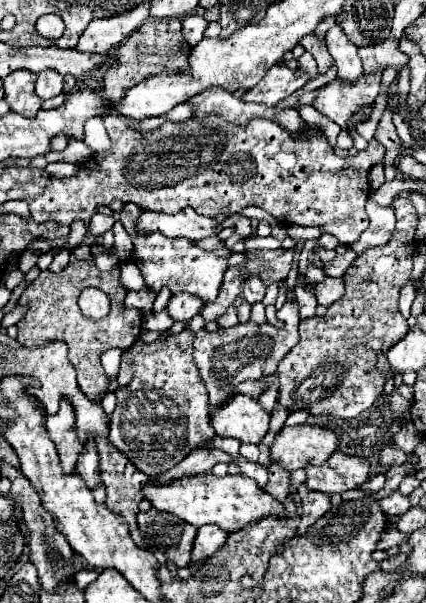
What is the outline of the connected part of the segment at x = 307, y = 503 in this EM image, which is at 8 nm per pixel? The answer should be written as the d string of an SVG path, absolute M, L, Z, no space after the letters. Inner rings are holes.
M304 484L298 486L298 496L300 496L300 508L302 508L298 532L306 532L308 526L312 526L322 514L326 514L326 510L330 510L332 504L330 504L330 496L308 490Z

